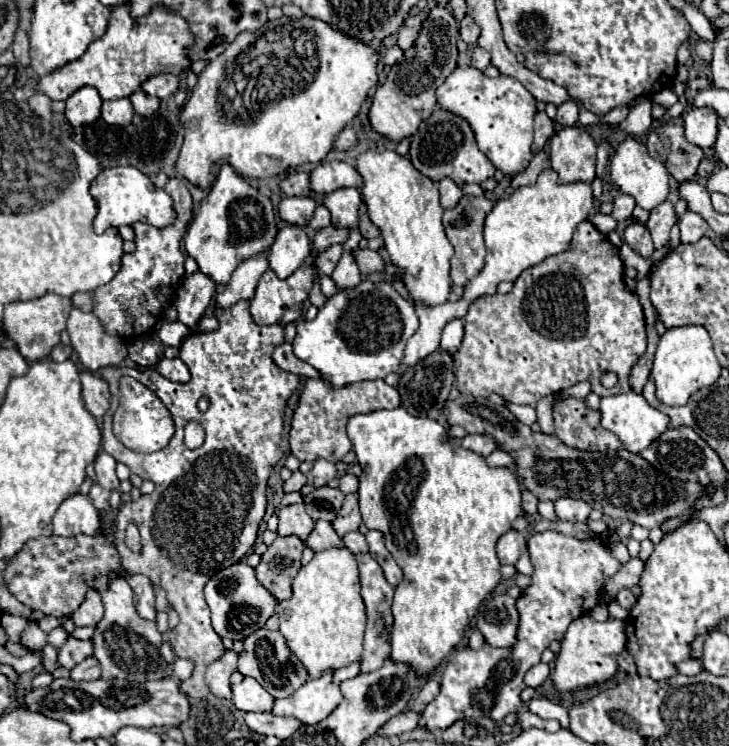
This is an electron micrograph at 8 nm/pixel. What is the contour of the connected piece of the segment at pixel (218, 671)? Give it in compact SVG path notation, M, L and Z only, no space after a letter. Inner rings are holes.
M226 650L218 660L214 660L206 670L206 684L212 694L220 700L232 696L230 692L230 674L236 670L238 654L234 650Z

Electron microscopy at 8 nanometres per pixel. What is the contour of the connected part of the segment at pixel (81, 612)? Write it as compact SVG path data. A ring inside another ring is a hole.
M90 588L80 608L72 614L72 620L76 626L96 626L102 620L102 614L104 610L102 610L100 594L94 588Z

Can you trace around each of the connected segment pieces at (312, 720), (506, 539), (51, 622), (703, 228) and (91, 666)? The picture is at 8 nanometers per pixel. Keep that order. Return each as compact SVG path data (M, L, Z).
M326 670L320 678L308 680L292 696L276 700L272 714L296 716L304 724L318 724L324 720L342 700L340 686L332 682L334 670Z
M508 530L496 544L496 554L500 564L516 564L520 554L526 550L526 540L520 532Z
M45 616L44 618L37 621L37 624L44 633L48 634L48 632L51 632L54 628L61 626L68 618L71 618L71 616L63 616L60 618Z
M686 210L682 216L680 216L680 234L682 234L682 242L696 242L696 240L700 240L702 236L706 236L706 234L710 234L710 230L708 230L708 222L700 216L700 214L696 214L696 212L692 212L692 210Z
M88 656L78 666L74 666L70 672L72 672L70 674L72 680L98 680L100 678L100 662L96 660L96 656Z

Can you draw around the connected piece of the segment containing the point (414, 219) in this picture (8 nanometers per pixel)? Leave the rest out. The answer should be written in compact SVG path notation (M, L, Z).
M366 150L356 156L356 170L362 176L360 194L370 220L380 228L392 264L404 270L404 286L422 304L442 304L450 294L452 244L442 226L442 206L438 188L420 174L406 156L394 150Z

